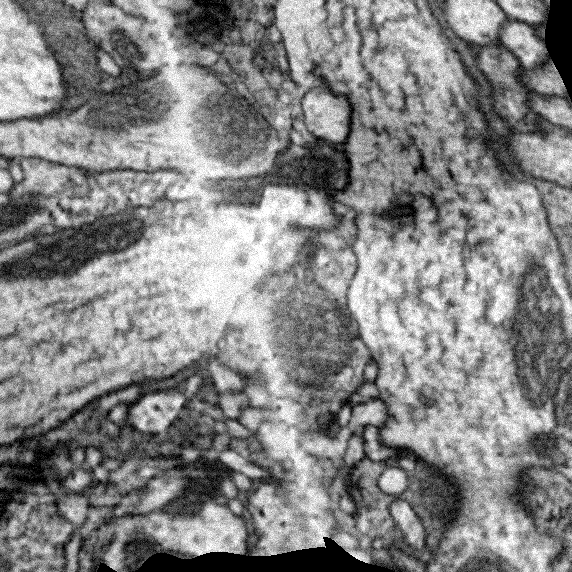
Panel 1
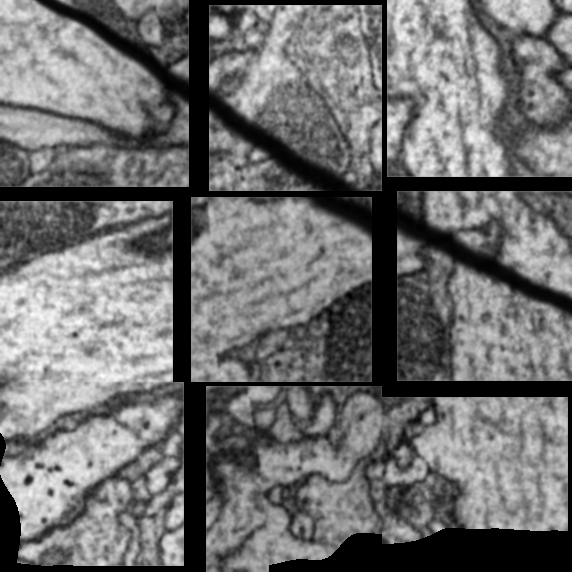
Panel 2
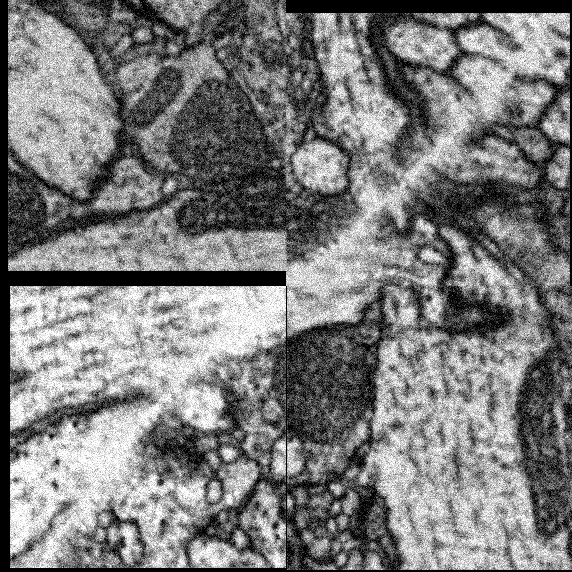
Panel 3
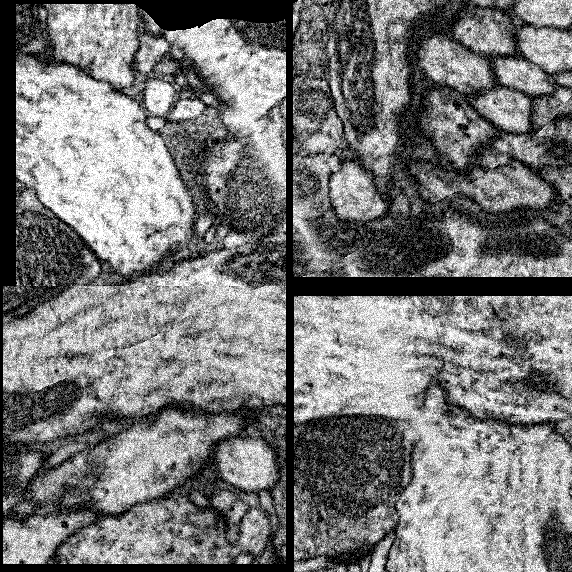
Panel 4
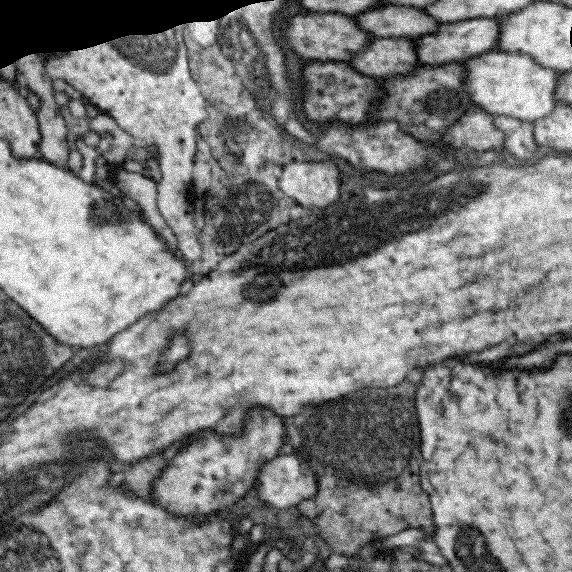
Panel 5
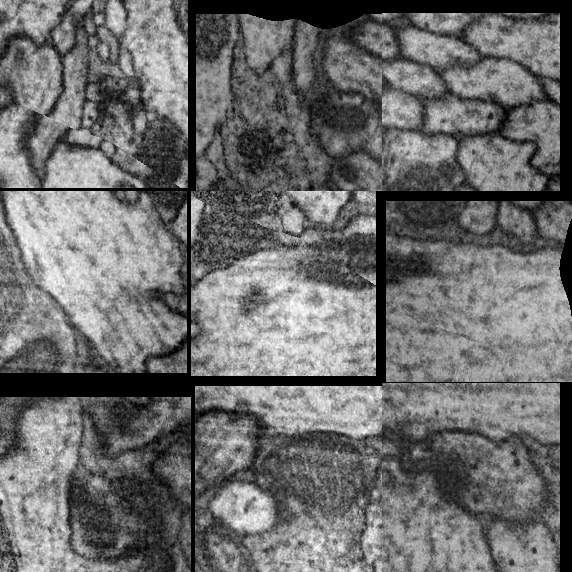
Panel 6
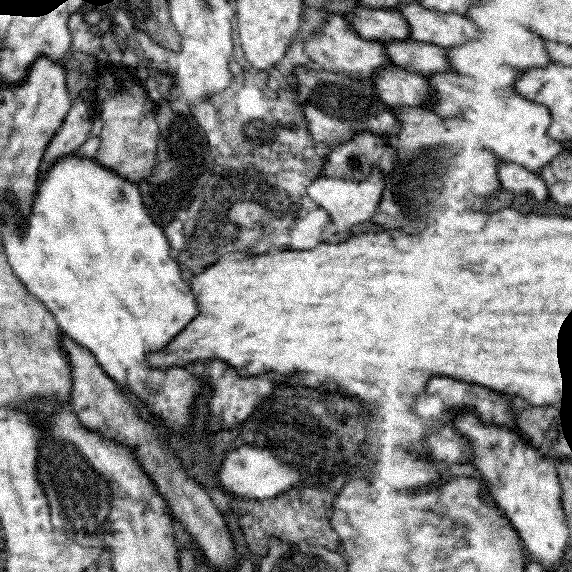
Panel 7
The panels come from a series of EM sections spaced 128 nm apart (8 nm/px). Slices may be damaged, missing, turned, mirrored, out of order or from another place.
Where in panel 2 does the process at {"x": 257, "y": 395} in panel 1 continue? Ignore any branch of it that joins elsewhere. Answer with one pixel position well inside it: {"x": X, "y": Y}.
{"x": 324, "y": 420}

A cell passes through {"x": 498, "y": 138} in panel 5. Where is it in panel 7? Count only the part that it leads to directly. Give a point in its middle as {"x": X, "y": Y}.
{"x": 482, "y": 162}

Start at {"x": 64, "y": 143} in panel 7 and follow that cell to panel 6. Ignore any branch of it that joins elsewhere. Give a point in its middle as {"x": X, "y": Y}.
{"x": 66, "y": 117}

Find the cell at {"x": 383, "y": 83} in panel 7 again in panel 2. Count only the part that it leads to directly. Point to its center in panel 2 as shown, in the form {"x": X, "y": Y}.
{"x": 571, "y": 34}

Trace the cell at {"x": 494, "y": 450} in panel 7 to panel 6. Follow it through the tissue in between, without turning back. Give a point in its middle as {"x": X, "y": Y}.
{"x": 528, "y": 558}

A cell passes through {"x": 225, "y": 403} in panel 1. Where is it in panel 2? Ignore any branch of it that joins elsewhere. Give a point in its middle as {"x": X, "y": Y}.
{"x": 282, "y": 430}

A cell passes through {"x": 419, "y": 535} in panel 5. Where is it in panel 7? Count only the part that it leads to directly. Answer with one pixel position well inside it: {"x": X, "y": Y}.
{"x": 246, "y": 570}

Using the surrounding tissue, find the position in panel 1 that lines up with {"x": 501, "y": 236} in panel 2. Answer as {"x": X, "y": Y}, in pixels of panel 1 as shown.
{"x": 452, "y": 198}

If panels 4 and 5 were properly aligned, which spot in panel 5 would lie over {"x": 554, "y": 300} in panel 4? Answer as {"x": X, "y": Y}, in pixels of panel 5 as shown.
{"x": 501, "y": 211}

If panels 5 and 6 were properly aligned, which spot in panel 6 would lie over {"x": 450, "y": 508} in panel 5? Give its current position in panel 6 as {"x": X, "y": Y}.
{"x": 381, "y": 562}

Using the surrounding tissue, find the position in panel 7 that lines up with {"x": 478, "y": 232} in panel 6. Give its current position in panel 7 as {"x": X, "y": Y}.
{"x": 494, "y": 202}

